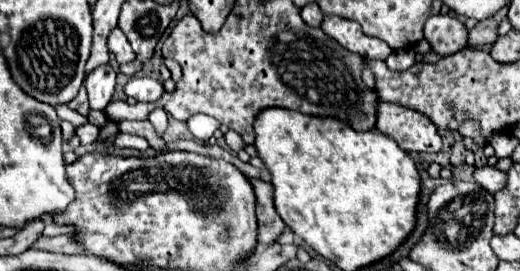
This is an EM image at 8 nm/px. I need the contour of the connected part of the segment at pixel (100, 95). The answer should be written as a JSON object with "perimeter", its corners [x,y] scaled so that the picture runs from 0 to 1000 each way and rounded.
{"perimeter":[[[194,236],[163,280],[160,310],[171,347],[175,406],[198,406],[221,332],[221,258],[210,236]]]}

